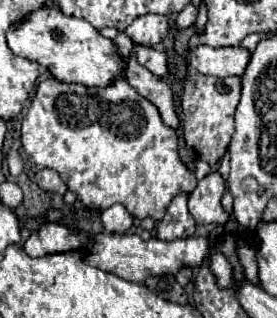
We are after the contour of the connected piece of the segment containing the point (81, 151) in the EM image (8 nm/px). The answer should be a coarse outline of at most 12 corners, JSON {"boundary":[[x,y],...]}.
{"boundary":[[123,77],[39,83],[21,143],[97,213],[197,185]]}

